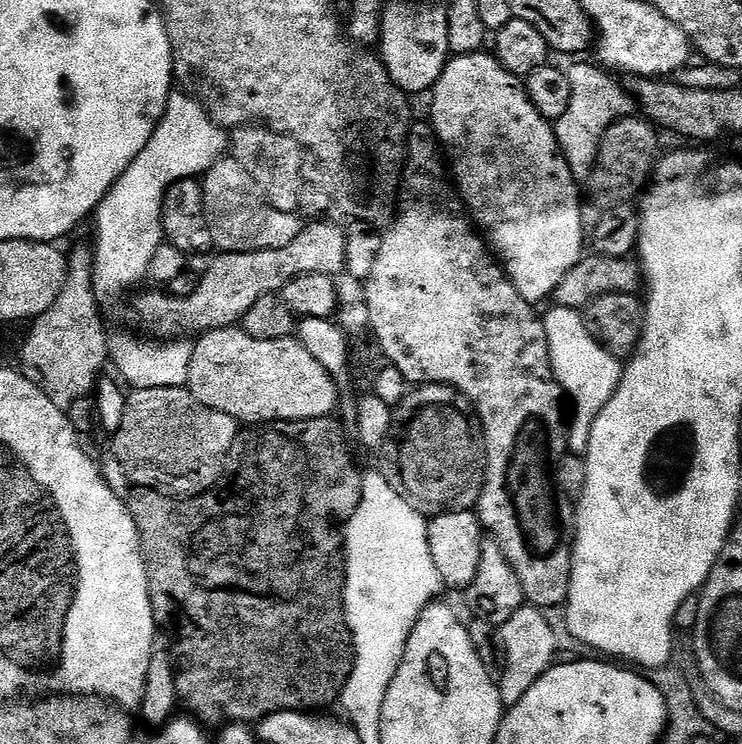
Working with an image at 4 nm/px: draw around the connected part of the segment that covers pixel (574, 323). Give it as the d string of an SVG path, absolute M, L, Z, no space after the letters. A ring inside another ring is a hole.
M549 307L548 313L543 313L544 329L548 339L548 349L552 359L552 373L560 383L561 389L572 399L576 407L576 417L571 417L568 433L568 447L573 453L584 454L588 450L588 435L593 422L600 411L610 402L620 384L622 364L586 330L584 317L577 309Z

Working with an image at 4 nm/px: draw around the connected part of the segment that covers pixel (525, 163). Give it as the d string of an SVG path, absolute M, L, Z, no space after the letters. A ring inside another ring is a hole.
M484 50L471 52L468 56L458 56L449 59L448 63L444 65L444 72L440 75L440 79L437 80L436 87L431 89L430 92L430 97L432 96L430 127L437 141L442 145L446 156L452 159L450 172L454 177L454 184L458 189L458 196L462 201L463 207L470 213L471 219L483 229L486 236L486 231L488 231L489 237L487 236L487 239L490 241L491 247L498 253L499 259L502 261L502 267L508 273L508 277L511 278L512 285L516 287L518 294L522 294L522 298L526 298L528 304L536 306L539 305L539 300L544 300L547 296L549 299L555 293L558 282L562 282L562 278L566 278L566 270L574 270L576 263L585 255L586 224L584 228L584 220L580 217L580 196L576 193L578 180L577 177L573 176L572 171L569 170L568 163L564 160L564 157L560 155L560 147L556 141L553 125L545 120L539 110L534 107L527 91L521 85L520 88L516 85L519 84L517 77L511 76L498 63L495 55L488 53L487 56L486 53L487 51Z

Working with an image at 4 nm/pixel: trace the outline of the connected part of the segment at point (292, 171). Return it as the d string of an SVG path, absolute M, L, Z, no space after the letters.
M263 126L238 128L230 136L230 156L241 168L247 168L250 178L274 210L296 212L299 209L298 194L302 191L300 171L304 168L306 152L294 137L283 136Z

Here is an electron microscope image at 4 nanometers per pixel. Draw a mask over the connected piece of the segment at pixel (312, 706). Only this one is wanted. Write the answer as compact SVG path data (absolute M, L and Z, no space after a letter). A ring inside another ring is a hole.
M323 416L313 420L276 420L272 424L245 427L237 431L234 446L230 446L230 454L224 463L224 472L209 492L200 496L177 498L163 496L149 488L133 487L126 497L128 509L134 518L134 526L138 526L150 602L156 622L170 637L172 658L176 666L178 701L193 712L189 713L201 725L259 722L278 711L315 713L317 710L328 710L326 708L339 701L350 678L354 653L352 631L348 629L348 619L344 613L344 530L354 510L358 510L364 482L361 469L356 469L356 460L348 449L348 440L344 437L345 425L337 420L332 416Z

